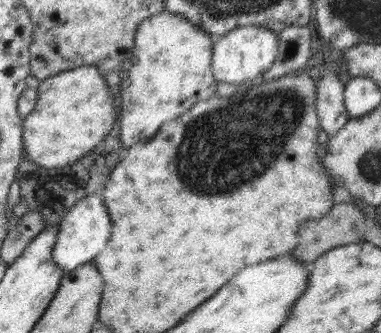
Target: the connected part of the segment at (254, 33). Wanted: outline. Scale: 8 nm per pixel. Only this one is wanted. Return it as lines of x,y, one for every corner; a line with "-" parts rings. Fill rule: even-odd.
244,26
230,30
214,39
212,46
212,74
218,83
255,83
271,68
278,53
277,35
262,26

